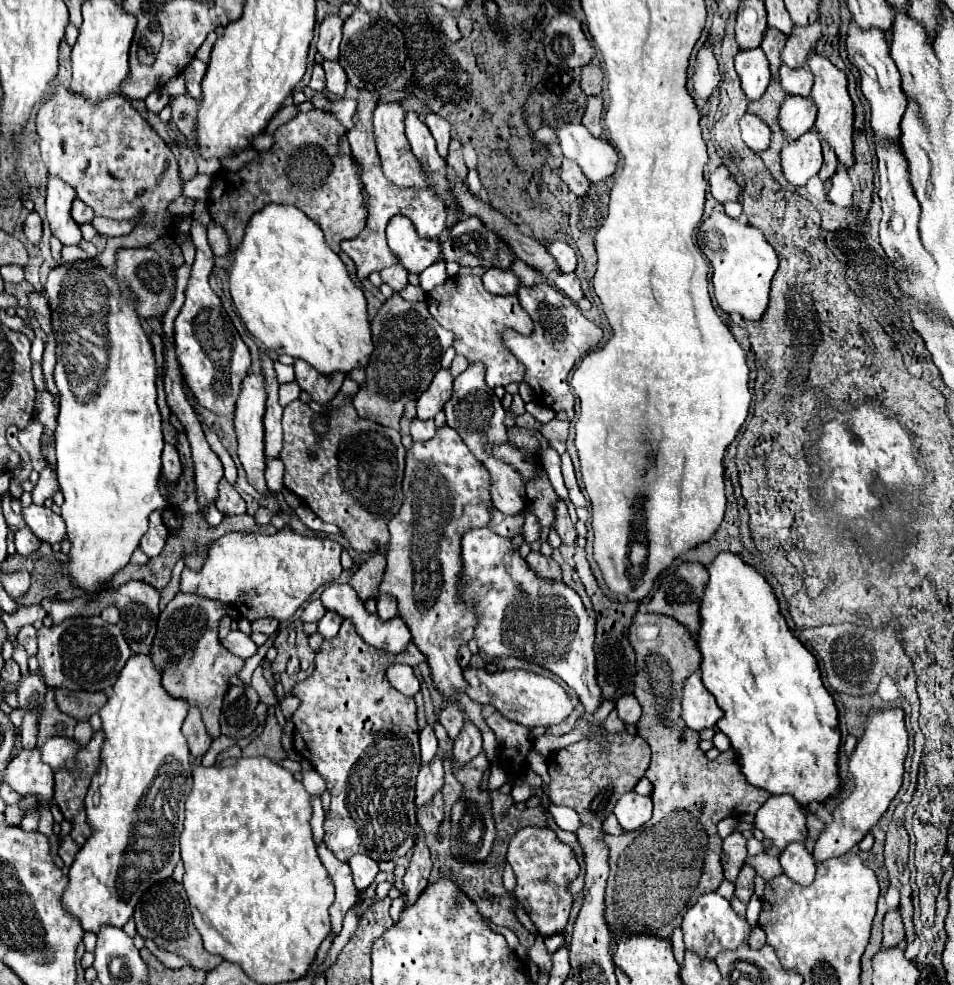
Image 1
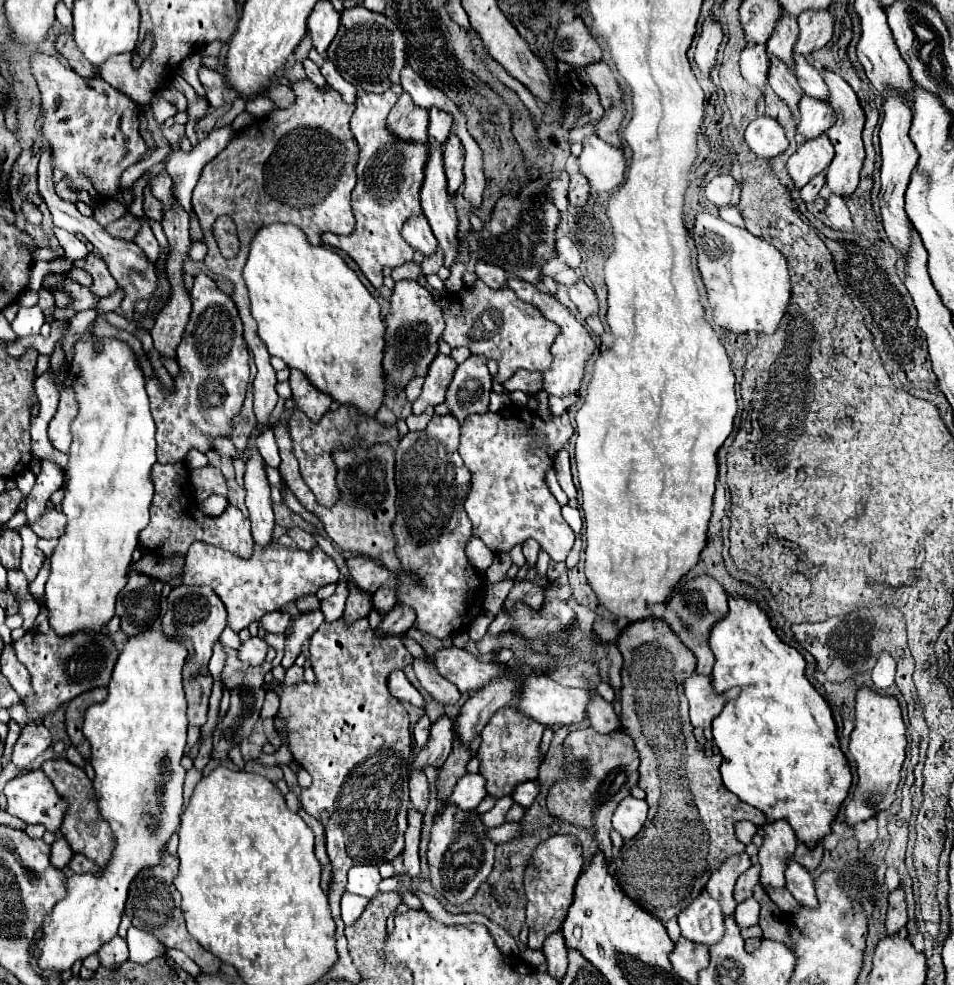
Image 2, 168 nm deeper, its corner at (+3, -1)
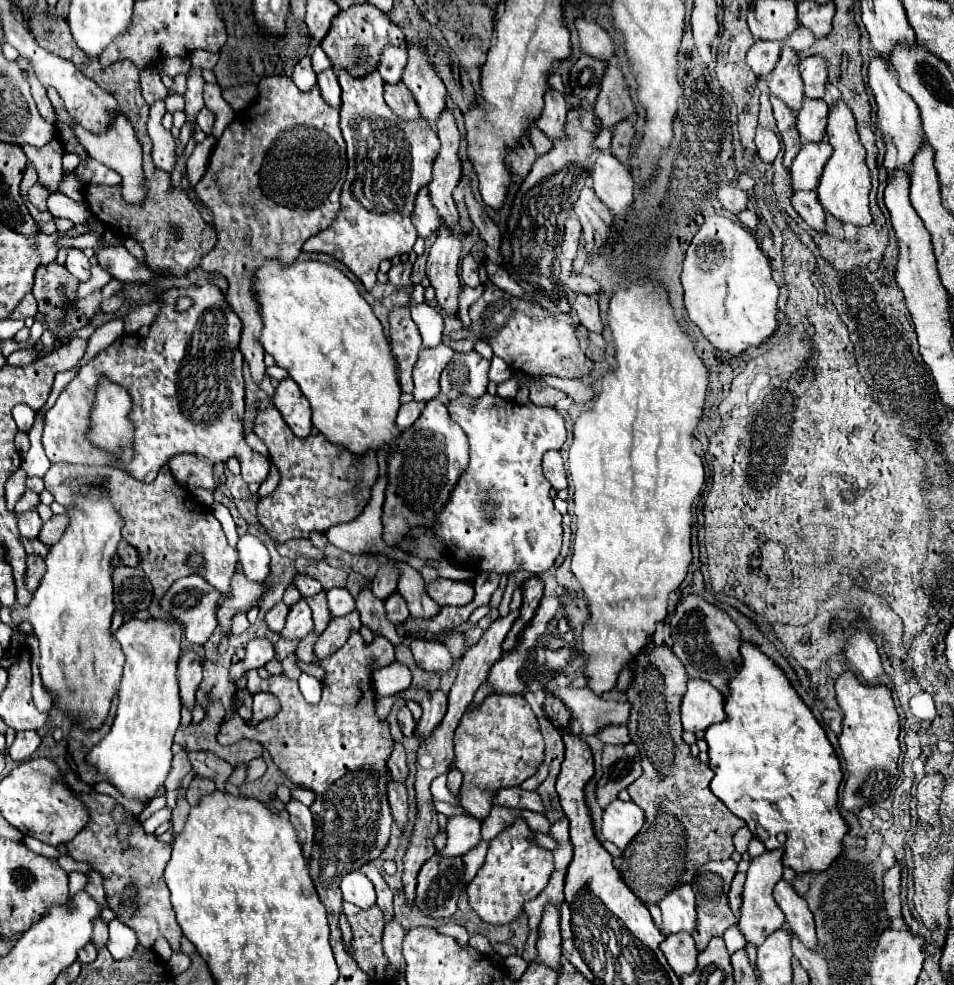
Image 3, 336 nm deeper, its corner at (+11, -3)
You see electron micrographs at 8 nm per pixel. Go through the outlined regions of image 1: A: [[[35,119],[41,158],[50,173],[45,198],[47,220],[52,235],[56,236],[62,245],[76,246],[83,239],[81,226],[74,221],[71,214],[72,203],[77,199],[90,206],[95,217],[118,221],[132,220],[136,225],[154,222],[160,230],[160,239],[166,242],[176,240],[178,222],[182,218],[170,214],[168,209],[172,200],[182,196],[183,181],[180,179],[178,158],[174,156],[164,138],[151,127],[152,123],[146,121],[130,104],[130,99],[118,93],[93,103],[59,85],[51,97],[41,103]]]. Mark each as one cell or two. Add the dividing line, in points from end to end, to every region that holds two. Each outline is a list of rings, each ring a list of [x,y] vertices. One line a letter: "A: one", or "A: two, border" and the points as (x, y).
A: two, border (50, 175), (53, 174), (66, 181), (75, 191), (77, 198)

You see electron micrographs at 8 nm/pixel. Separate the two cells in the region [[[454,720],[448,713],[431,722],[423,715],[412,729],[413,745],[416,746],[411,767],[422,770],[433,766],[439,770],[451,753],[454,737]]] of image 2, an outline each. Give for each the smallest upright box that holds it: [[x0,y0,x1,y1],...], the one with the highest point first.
[[411,713,454,770],[412,715,432,749]]

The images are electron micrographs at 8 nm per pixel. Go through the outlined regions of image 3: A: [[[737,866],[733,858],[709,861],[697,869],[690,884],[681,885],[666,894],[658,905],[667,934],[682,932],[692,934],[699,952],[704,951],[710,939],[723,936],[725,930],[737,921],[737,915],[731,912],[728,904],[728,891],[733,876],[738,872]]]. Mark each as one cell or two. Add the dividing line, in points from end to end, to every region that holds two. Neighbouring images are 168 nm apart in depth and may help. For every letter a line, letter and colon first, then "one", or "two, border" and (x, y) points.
A: two, border (690, 883), (690, 887), (695, 895), (696, 910), (696, 926), (692, 933)

